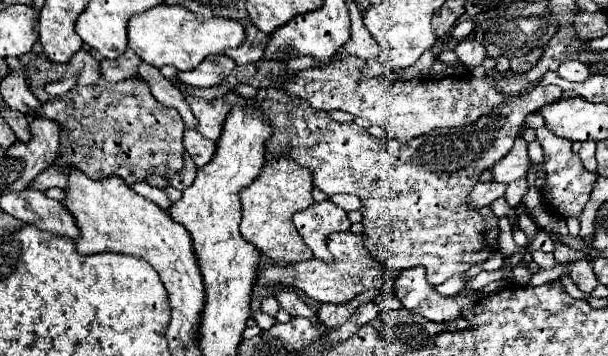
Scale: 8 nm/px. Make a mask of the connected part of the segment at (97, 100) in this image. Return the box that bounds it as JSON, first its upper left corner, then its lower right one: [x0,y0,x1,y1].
[20,49,184,191]

